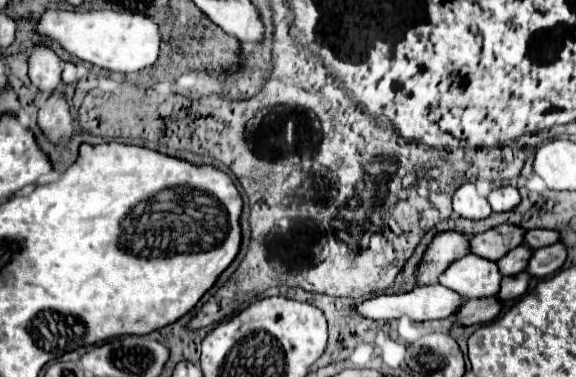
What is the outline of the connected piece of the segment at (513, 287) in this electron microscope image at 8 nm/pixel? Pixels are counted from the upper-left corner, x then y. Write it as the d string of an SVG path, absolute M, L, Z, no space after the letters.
M520 272L520 274L516 274L516 276L502 278L502 286L500 286L500 292L496 294L496 298L498 298L500 302L518 298L518 296L522 296L522 294L526 292L528 282L530 282L530 276L528 276L526 272Z

